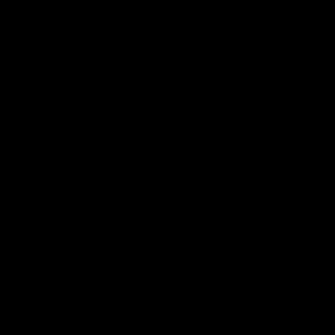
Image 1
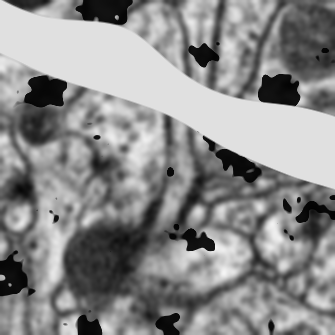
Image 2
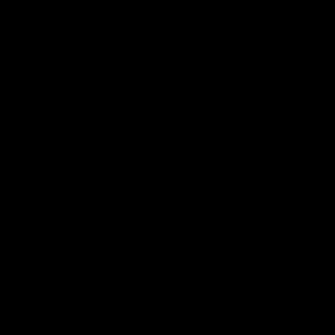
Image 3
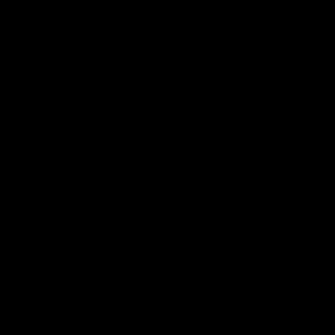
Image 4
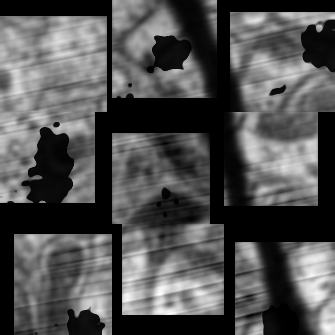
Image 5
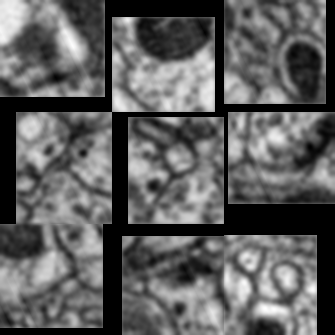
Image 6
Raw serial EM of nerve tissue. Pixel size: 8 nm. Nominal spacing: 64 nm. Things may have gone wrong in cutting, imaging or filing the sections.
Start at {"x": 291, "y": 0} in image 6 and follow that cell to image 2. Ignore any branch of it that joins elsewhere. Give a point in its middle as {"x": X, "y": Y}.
{"x": 18, "y": 218}

